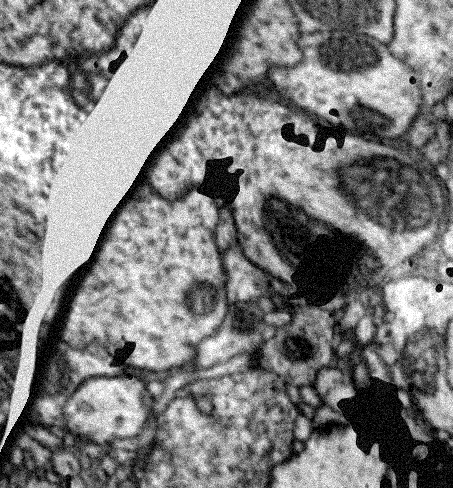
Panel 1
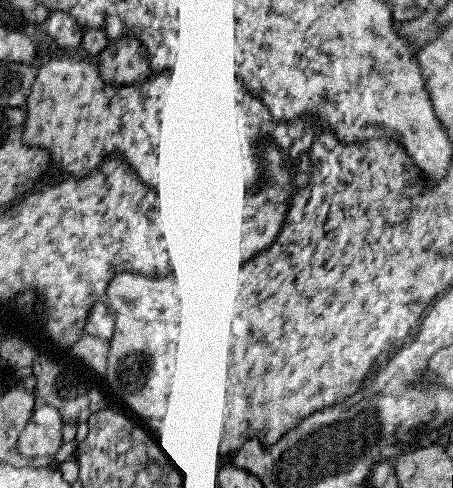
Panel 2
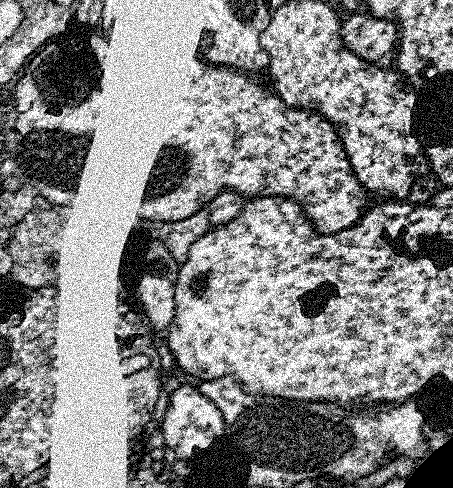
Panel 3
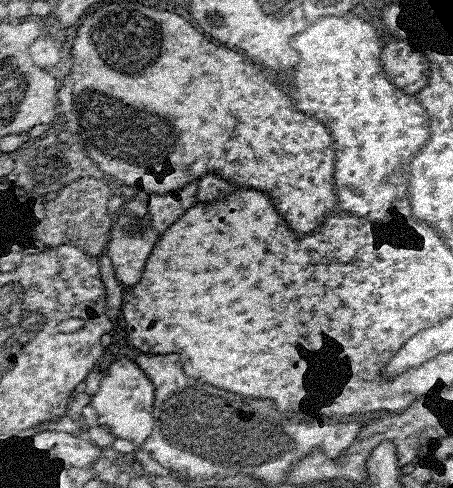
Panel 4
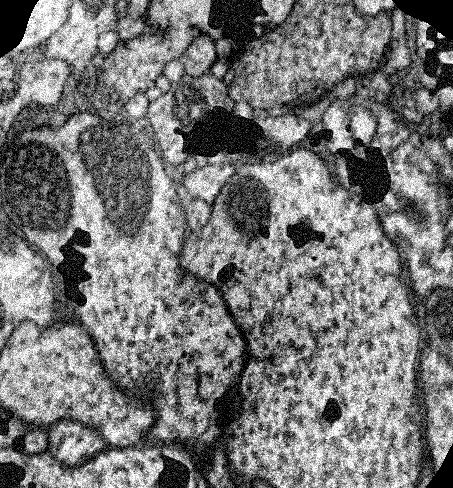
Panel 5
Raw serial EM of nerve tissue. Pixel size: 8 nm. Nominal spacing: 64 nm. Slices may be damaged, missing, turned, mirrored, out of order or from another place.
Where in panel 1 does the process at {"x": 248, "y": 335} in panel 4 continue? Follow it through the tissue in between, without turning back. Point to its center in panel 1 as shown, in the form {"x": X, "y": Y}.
{"x": 33, "y": 208}

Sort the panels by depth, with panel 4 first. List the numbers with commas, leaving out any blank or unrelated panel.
4, 3, 1, 2, 5

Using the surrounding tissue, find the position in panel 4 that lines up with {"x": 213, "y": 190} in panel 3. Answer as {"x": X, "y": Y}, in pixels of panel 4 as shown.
{"x": 202, "y": 171}

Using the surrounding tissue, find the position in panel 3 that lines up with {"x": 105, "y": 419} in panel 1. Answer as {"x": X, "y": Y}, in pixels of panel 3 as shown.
{"x": 190, "y": 433}

